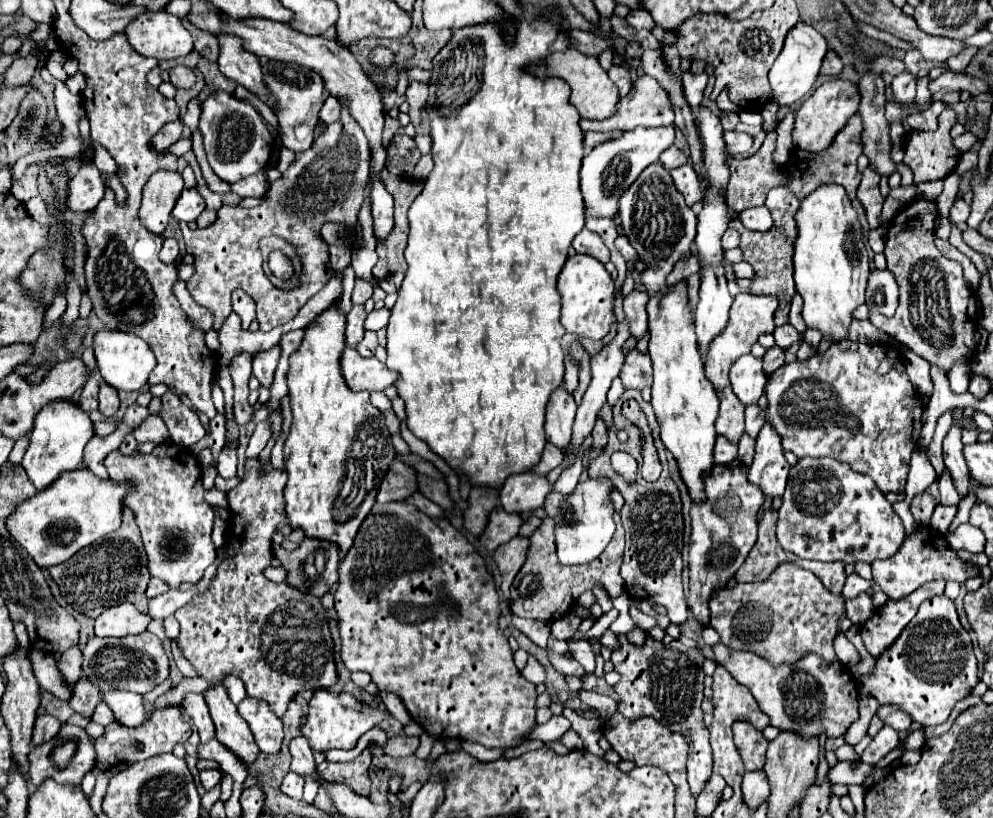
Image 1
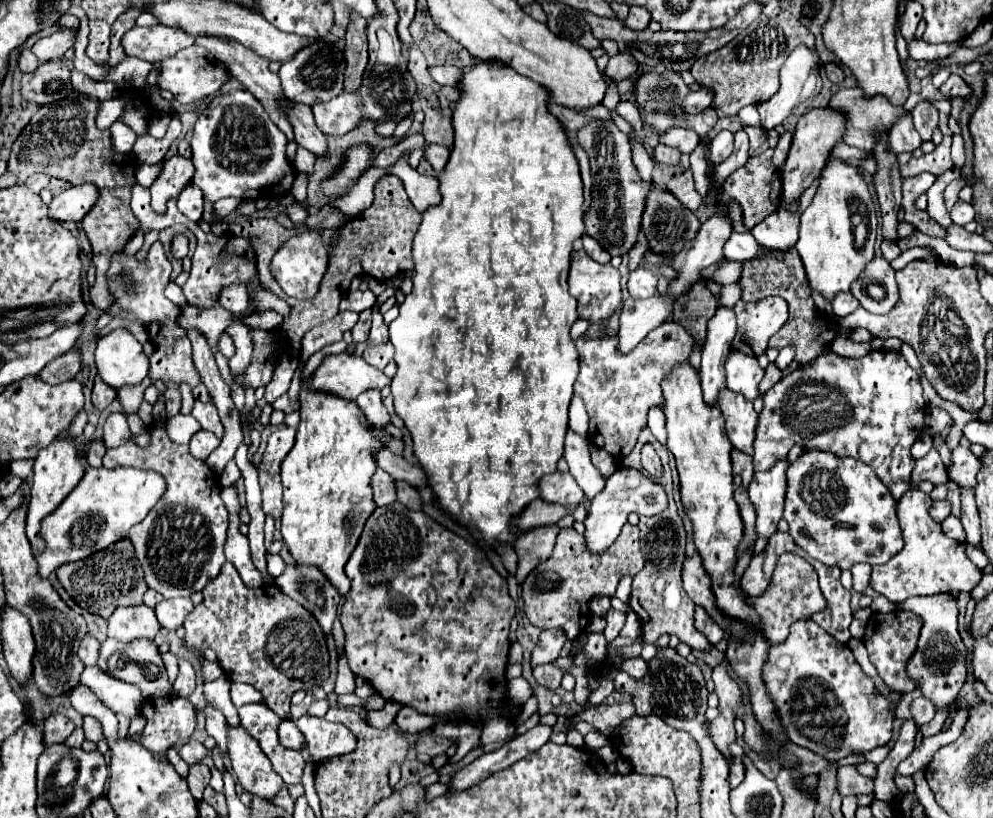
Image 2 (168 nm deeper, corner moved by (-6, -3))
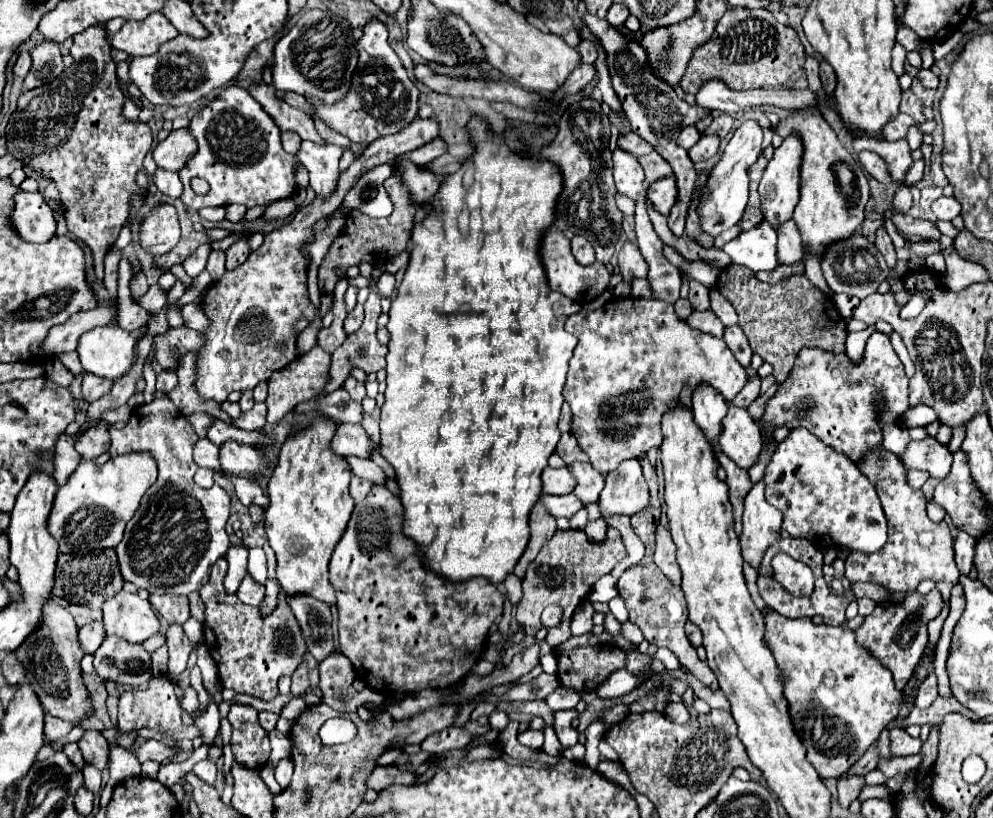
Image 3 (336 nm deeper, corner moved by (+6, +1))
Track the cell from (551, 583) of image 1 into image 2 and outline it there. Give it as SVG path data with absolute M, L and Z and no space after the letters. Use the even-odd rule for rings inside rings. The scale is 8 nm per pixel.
M625 523L617 541L601 555L589 555L581 543L581 535L575 529L561 529L553 555L537 565L521 585L523 611L531 625L539 629L563 629L573 641L589 621L589 599L595 595L615 595L617 583L623 577L635 577L643 569L645 561L639 551L639 529Z

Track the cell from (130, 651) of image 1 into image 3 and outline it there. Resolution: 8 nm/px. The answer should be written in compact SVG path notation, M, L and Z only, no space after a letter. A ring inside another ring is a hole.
M105 637L93 665L105 681L127 687L143 687L151 679L151 655L143 645L131 645L119 637Z

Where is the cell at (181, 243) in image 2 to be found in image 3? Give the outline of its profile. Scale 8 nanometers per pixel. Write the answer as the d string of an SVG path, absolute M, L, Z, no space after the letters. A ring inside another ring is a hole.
M171 203L155 205L143 215L139 243L151 255L169 253L179 241L177 209Z

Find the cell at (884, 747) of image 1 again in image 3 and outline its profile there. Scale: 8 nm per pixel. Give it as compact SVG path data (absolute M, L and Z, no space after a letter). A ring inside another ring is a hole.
M891 729L891 751L895 757L905 757L921 751L923 741L911 737L905 729Z

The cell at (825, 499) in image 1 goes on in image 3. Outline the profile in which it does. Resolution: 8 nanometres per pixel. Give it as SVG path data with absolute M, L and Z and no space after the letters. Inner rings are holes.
M791 429L789 435L777 445L767 469L765 469L767 501L783 513L783 529L791 537L803 537L813 541L817 547L849 547L851 551L873 553L879 551L887 541L887 521L881 509L881 501L871 481L857 469L849 457L837 453L807 429Z

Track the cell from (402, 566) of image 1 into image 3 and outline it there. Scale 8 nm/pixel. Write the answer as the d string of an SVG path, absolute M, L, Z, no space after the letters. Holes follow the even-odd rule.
M373 485L373 489L369 491L369 495L365 497L365 501L357 503L349 525L341 537L341 541L337 543L331 563L329 563L329 581L335 589L337 595L337 611L339 611L339 647L341 653L353 663L357 675L373 689L377 689L383 695L391 695L391 693L419 693L421 689L439 689L439 687L449 687L453 683L457 683L459 679L463 679L471 667L477 663L477 659L481 659L483 651L485 651L485 643L487 643L487 633L489 627L493 625L495 617L501 615L503 611L503 599L497 591L495 585L491 585L487 579L483 577L473 577L469 581L461 581L461 583L449 583L443 577L437 577L435 573L427 571L419 559L419 551L417 545L407 539L401 531L403 525L403 507L399 503L399 497L395 497L385 485Z

